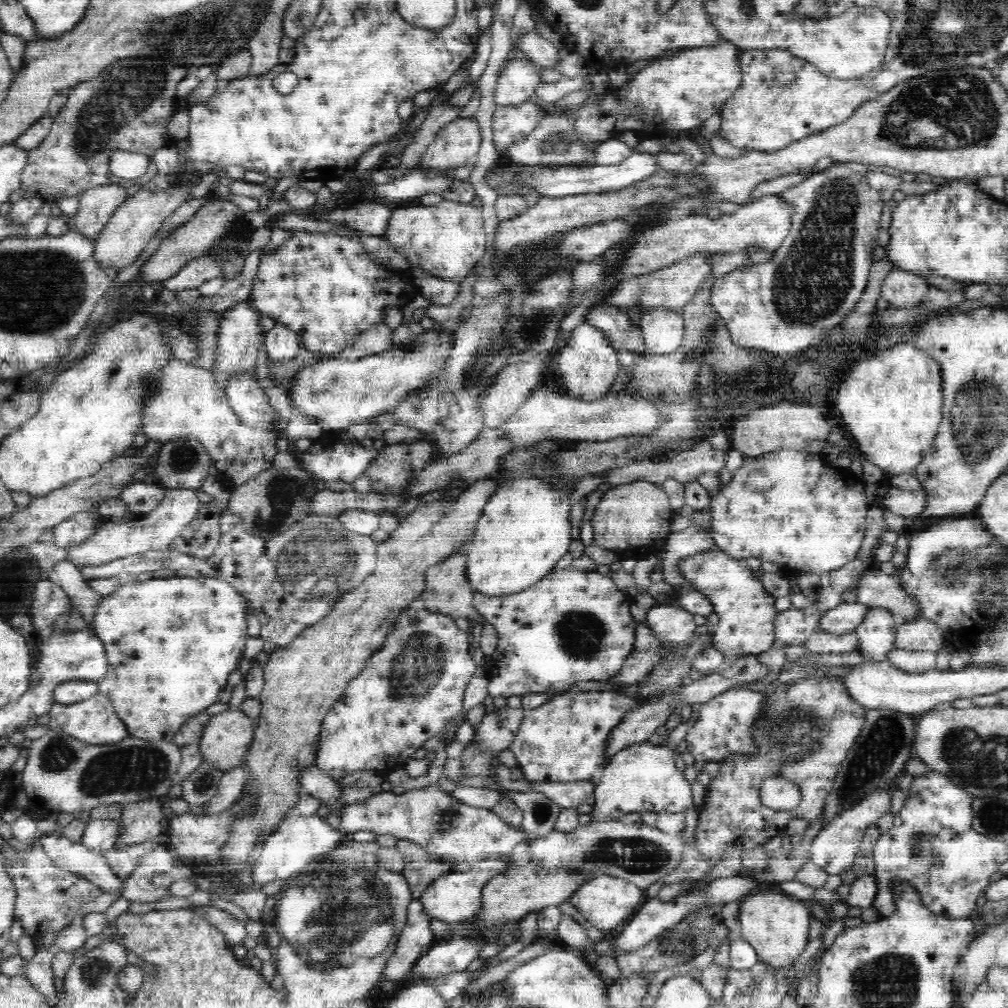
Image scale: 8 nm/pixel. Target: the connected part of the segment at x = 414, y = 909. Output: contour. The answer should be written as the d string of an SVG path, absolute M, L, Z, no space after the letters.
M413 898L408 905L407 924L398 948L383 972L387 979L395 983L403 982L413 963L439 941L432 929L432 920L434 916L426 911L421 898Z

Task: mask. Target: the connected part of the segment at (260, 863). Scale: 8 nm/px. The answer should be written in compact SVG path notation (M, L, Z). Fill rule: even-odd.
M293 813L284 818L272 834L258 848L258 855L253 868L254 882L267 883L274 878L287 878L303 870L310 861L320 854L329 853L342 844L342 831L334 828L326 818L314 814Z

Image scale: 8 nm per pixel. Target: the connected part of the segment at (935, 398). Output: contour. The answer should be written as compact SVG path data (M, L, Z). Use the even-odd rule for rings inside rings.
M911 339L898 343L893 348L880 350L873 356L858 358L850 372L842 376L846 376L846 380L838 390L838 410L848 424L853 445L866 455L870 463L880 467L887 475L913 471L933 446L943 417L942 363Z

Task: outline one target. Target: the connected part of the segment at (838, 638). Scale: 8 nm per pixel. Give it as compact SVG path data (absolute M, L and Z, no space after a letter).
M855 630L846 634L828 634L816 631L804 642L809 652L819 655L824 653L841 653L859 648L858 635Z

